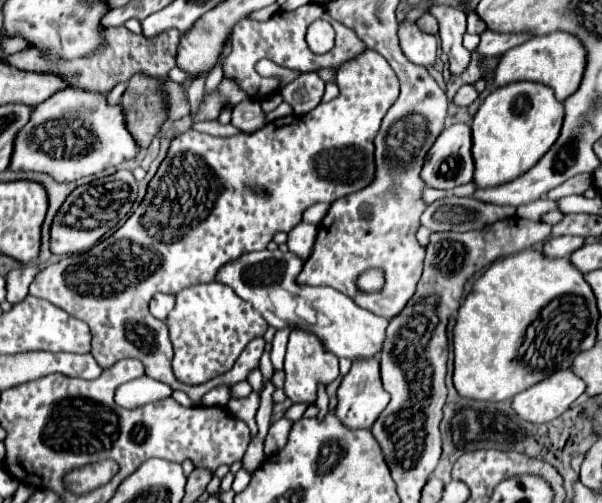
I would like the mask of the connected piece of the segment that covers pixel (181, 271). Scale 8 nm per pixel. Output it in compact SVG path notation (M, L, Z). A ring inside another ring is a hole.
M367 49L363 55L341 65L337 73L339 97L321 103L315 111L307 115L289 115L267 123L255 133L241 133L233 137L213 137L207 133L187 131L173 139L169 155L161 163L157 175L149 183L147 195L139 209L117 229L109 239L99 241L91 251L65 257L35 275L29 295L45 299L69 315L85 321L91 329L91 355L101 365L109 369L121 359L139 359L145 365L145 375L167 383L171 389L187 393L195 405L201 405L201 397L219 385L233 385L247 379L247 373L259 367L259 359L265 349L265 339L253 339L233 369L219 375L203 385L183 385L175 379L171 361L173 347L169 341L169 329L165 321L153 319L149 313L149 299L155 293L179 293L195 283L215 281L215 273L221 265L252 251L263 251L273 241L277 231L289 233L301 223L301 215L307 207L315 203L333 203L339 197L355 193L373 181L375 161L373 161L373 137L385 117L387 109L399 97L399 79L391 65L377 51Z

